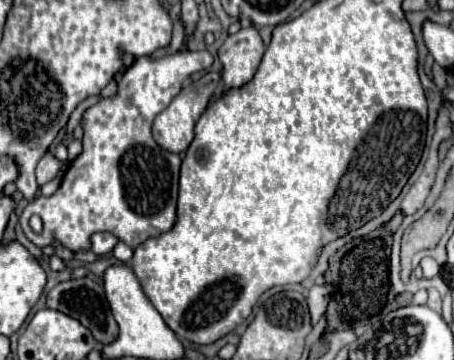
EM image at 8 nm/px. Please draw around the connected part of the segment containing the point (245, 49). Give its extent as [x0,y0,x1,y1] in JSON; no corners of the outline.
[218,26,264,90]

